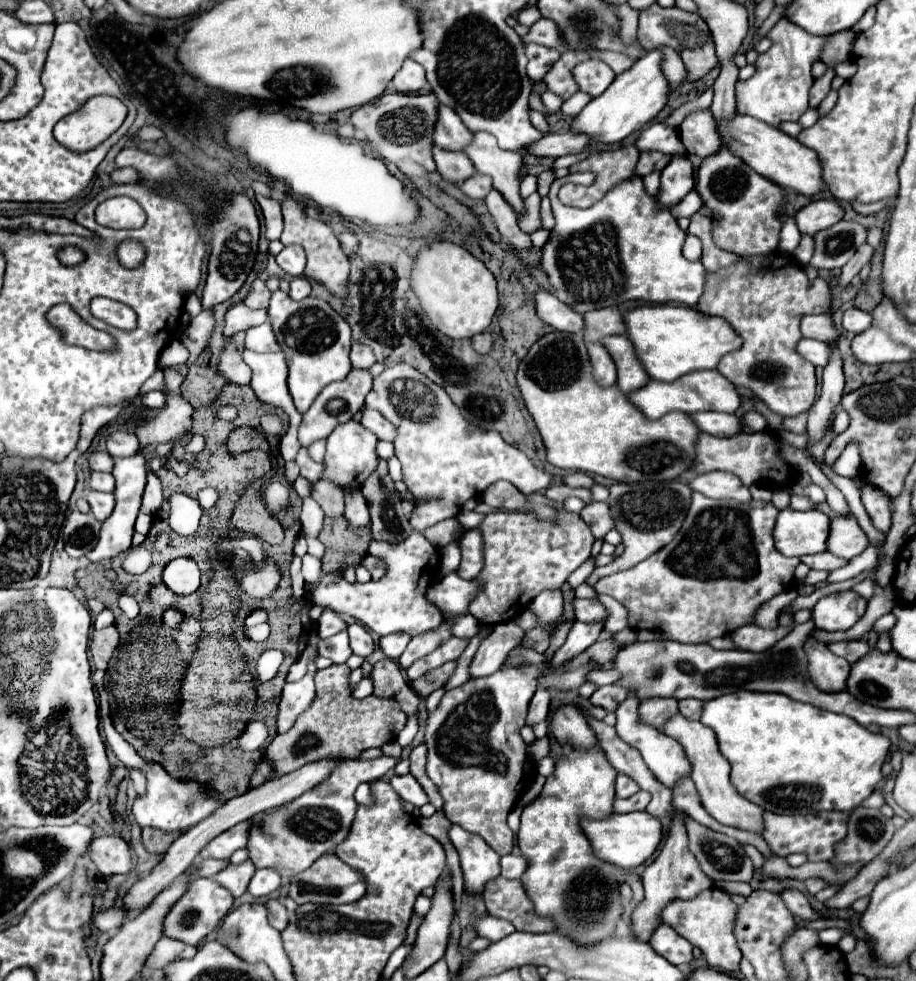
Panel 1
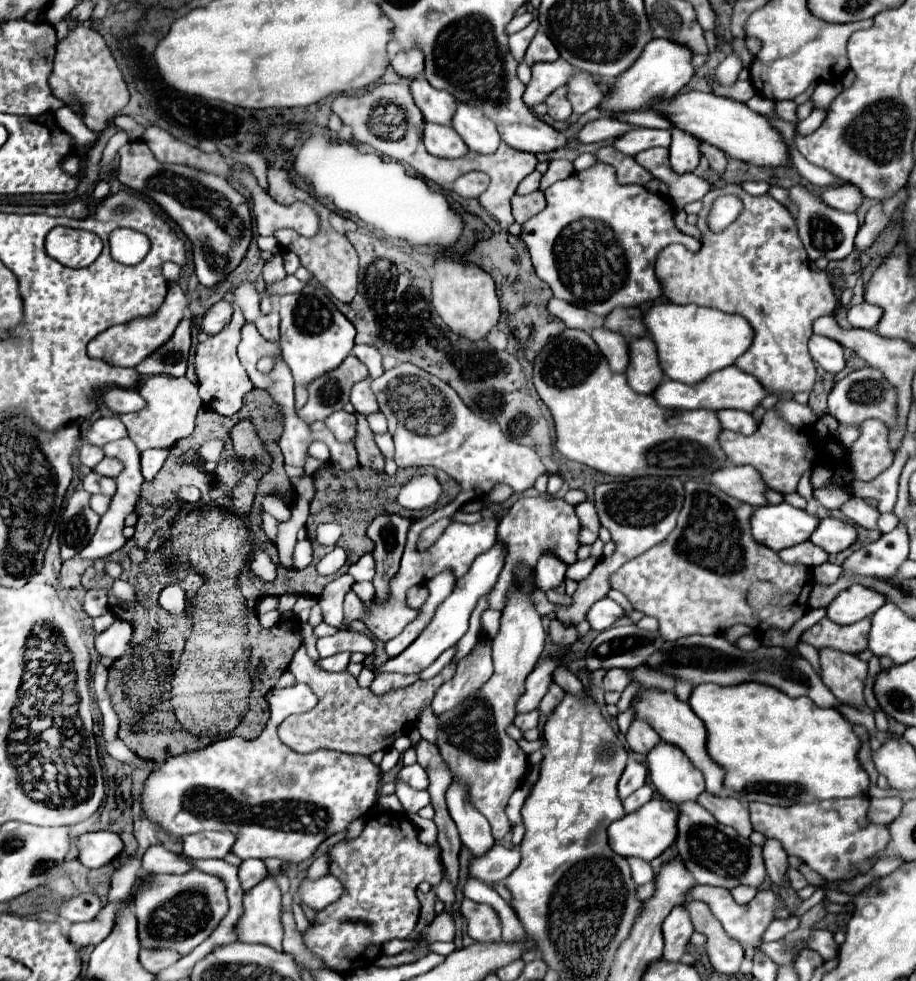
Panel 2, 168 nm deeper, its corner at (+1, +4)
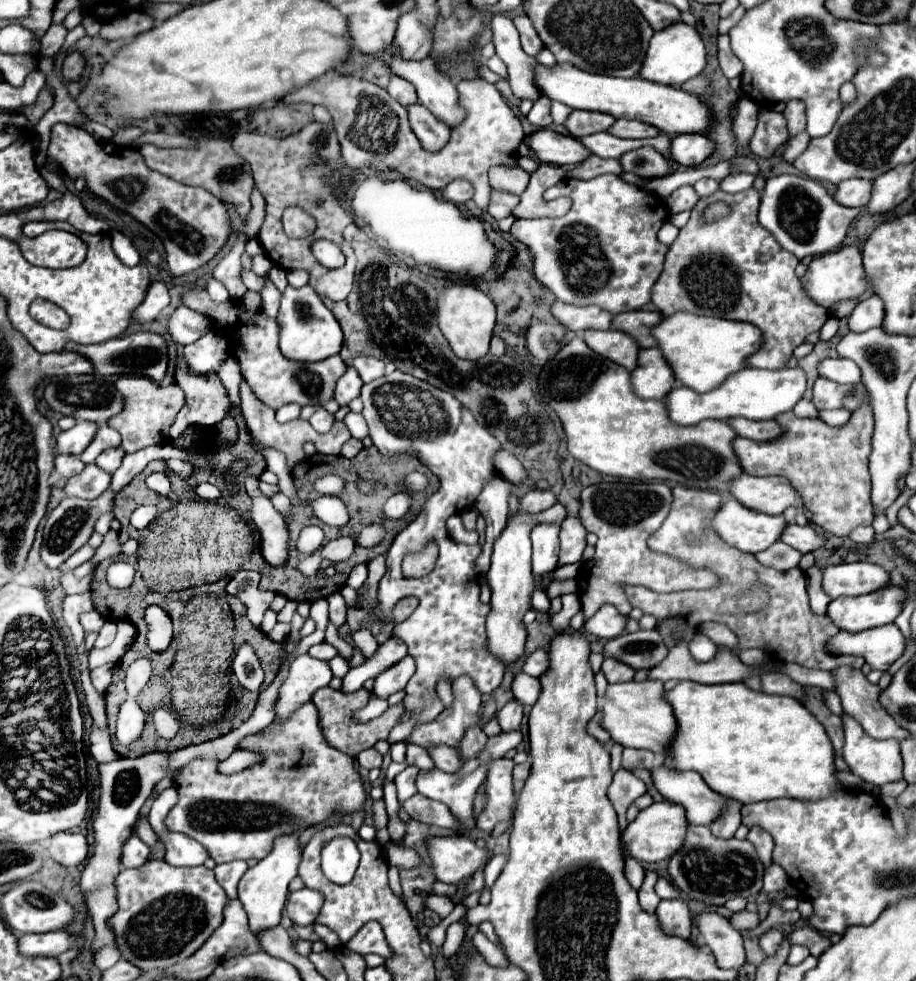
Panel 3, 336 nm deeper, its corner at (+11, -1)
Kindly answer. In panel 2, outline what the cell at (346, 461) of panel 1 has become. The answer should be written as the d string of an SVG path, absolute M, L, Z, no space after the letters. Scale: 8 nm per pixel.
M338 410L338 412L330 414L330 418L326 418L326 426L342 442L348 442L348 440L356 438L356 416L354 414Z

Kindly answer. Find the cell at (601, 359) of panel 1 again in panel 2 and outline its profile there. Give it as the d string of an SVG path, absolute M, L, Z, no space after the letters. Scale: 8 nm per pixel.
M596 328L590 332L590 336L594 338L594 342L602 350L602 354L608 358L610 368L616 372L624 372L630 362L630 356L626 350L626 338L622 334L606 330L606 328Z

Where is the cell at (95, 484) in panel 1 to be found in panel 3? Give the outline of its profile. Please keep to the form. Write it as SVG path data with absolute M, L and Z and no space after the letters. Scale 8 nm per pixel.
M112 449L112 451L104 451L98 459L96 459L96 465L106 471L106 473L114 473L118 467L120 467L120 461L124 457L124 451L122 449Z

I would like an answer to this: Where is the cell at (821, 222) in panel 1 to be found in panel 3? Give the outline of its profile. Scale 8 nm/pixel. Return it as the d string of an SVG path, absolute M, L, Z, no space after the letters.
M848 179L838 185L834 199L844 207L864 207L868 203L868 195L872 191L872 183L866 179Z

